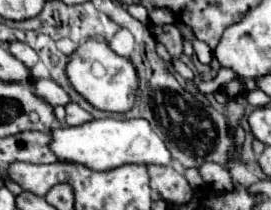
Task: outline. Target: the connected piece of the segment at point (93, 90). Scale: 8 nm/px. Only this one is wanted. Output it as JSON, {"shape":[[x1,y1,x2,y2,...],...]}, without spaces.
{"shape":[[89,40,79,46,77,52,73,52,69,64,67,64,67,78,71,86,97,110,105,112,127,112,133,104,133,96,137,92,137,74,133,64,117,56,107,42,101,40]]}

